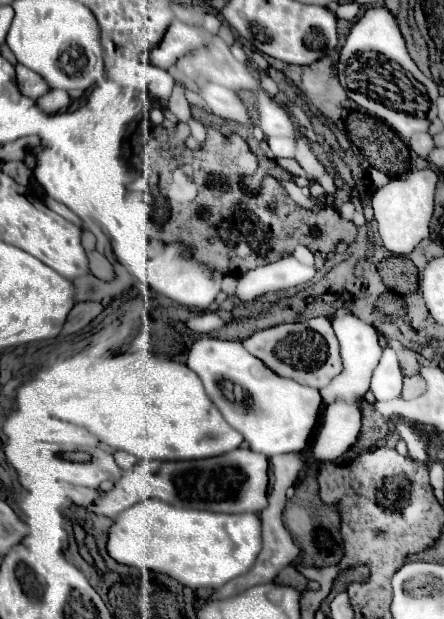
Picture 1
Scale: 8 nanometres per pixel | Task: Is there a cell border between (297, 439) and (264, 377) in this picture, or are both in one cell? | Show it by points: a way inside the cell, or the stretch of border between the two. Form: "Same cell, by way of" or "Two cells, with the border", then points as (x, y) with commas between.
Same cell, by way of (292, 408)

